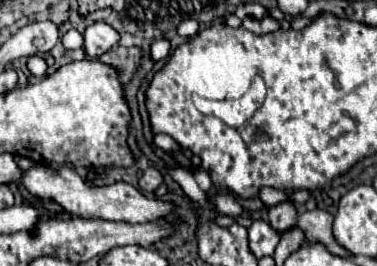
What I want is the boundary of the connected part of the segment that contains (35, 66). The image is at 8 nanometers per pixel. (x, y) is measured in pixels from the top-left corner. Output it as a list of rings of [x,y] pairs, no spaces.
[[[31,55],[31,57],[27,59],[27,69],[29,69],[35,77],[43,77],[45,71],[47,71],[47,63],[45,63],[43,57],[39,57],[39,55]]]

